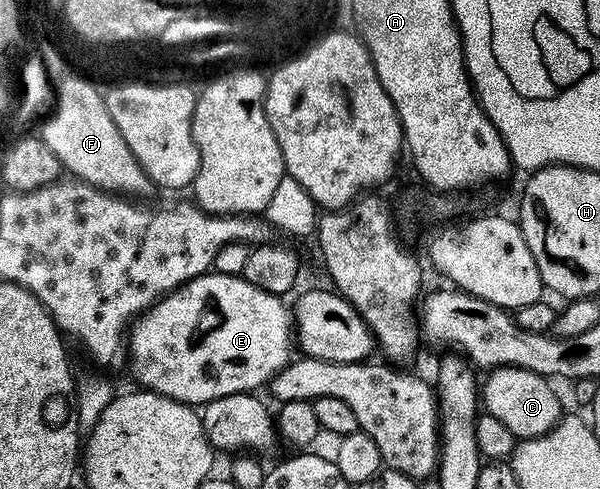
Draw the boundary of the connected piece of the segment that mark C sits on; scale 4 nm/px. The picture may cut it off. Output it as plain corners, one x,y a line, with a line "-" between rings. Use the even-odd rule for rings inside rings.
503,366
492,369
481,385
481,401
486,414
501,421
515,438
524,440
547,434
563,416
561,403
548,378
525,368

